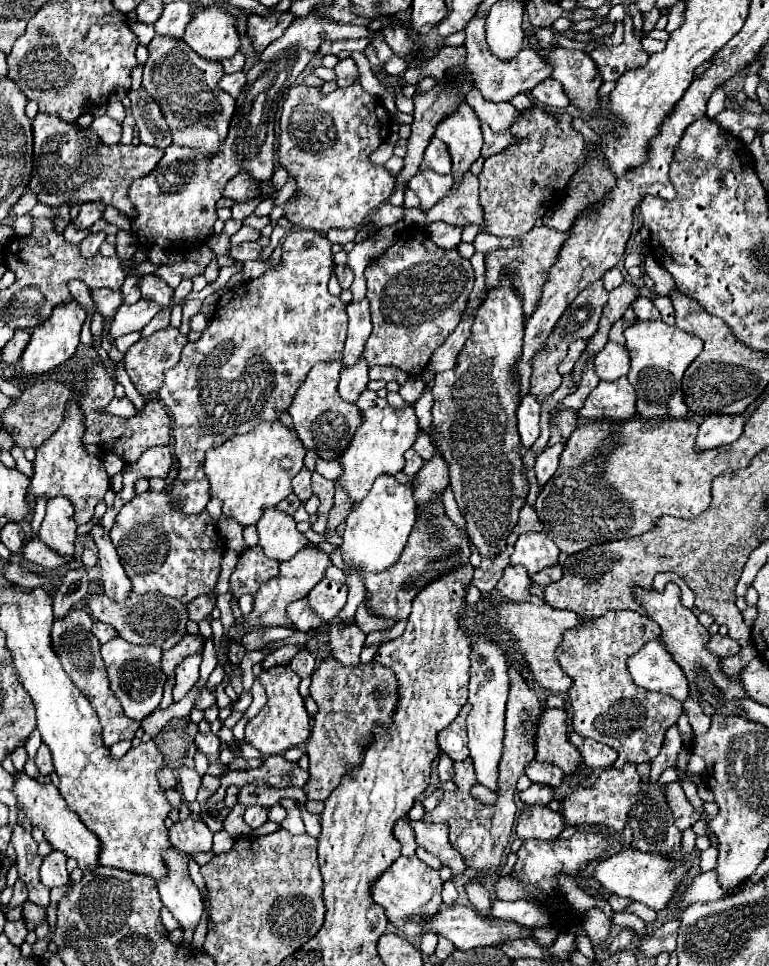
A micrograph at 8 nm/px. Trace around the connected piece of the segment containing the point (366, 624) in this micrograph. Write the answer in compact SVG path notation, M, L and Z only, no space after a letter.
M365 602L359 605L355 621L357 622L356 625L367 634L375 630L392 627L395 624L395 621L391 619L370 616L366 609Z

